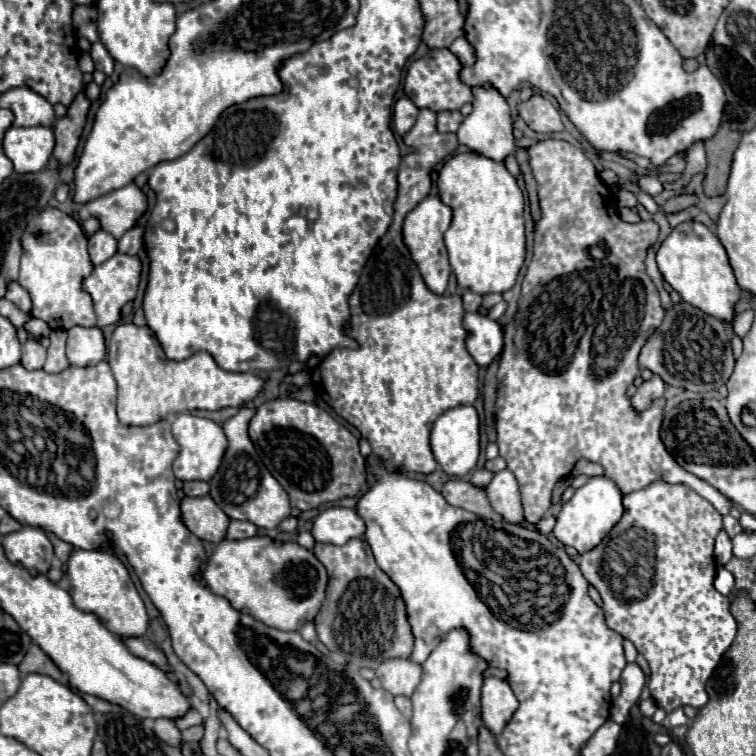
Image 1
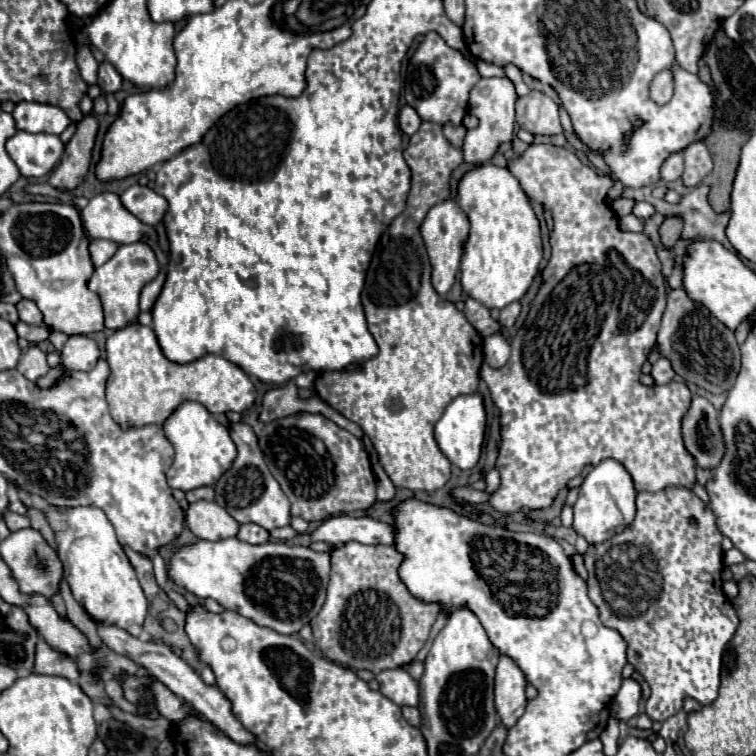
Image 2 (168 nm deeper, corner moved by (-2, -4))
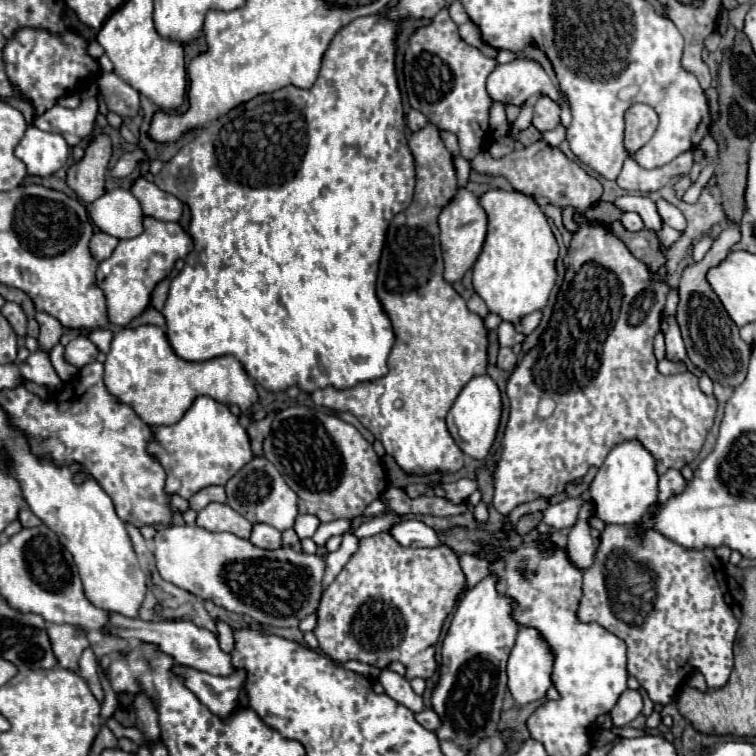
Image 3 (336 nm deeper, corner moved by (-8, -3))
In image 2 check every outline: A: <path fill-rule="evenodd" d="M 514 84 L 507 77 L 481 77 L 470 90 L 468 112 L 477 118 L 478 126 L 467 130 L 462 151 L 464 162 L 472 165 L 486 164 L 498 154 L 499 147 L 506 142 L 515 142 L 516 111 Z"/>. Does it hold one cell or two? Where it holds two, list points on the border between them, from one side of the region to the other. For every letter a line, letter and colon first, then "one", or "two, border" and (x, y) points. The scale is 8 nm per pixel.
A: one

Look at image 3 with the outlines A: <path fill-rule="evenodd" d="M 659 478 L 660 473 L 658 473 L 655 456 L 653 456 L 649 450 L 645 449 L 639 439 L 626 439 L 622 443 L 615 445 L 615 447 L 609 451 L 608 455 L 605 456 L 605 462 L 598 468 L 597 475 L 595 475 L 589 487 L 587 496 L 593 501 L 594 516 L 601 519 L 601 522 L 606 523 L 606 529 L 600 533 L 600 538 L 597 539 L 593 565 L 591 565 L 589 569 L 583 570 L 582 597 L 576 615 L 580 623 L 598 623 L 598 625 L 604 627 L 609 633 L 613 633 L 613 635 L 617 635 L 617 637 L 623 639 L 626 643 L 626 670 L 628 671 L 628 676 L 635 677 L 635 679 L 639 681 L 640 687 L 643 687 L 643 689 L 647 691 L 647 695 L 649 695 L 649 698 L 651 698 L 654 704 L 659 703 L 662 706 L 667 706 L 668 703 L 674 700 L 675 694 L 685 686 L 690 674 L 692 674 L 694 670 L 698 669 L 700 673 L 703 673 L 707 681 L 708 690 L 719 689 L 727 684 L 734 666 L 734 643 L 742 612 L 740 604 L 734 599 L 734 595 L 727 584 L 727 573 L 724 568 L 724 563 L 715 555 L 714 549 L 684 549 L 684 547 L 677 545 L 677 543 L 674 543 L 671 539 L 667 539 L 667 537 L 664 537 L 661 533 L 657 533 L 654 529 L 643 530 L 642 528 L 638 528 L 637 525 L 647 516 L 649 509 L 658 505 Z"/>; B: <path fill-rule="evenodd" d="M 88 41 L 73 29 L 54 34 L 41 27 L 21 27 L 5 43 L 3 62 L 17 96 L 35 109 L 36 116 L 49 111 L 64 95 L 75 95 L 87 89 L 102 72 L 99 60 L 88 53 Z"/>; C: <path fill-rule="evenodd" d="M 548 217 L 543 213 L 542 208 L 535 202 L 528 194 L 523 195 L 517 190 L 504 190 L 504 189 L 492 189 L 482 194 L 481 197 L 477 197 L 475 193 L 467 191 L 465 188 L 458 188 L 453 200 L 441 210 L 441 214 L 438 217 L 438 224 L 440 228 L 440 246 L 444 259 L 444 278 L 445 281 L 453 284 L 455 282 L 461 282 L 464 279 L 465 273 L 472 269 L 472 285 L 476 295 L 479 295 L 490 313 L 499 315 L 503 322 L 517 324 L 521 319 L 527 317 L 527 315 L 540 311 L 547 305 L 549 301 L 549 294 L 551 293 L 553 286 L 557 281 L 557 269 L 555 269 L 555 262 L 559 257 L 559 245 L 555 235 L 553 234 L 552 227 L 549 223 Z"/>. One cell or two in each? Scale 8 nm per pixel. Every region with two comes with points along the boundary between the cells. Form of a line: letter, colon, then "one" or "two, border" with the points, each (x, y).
A: two, border (606, 525), (612, 523), (636, 525)
B: one
C: two, border (479, 197), (478, 202), (486, 213), (487, 230), (482, 249), (472, 264), (472, 268)

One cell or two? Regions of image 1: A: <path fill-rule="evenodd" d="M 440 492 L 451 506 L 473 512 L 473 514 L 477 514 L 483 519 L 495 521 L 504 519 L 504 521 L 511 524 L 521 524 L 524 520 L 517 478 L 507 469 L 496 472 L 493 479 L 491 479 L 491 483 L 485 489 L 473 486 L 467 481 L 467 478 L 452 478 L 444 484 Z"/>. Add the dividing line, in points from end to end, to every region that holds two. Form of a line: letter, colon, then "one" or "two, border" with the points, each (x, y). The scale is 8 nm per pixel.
A: two, border (485, 489), (484, 492), (488, 503), (502, 518)

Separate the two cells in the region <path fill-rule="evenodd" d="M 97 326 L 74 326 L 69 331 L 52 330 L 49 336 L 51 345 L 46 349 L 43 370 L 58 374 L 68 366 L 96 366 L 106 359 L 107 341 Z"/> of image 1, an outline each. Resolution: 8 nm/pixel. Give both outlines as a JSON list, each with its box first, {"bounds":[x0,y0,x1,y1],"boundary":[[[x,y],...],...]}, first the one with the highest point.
[{"bounds":[66,326,107,367],"boundary":[[[74,326],[68,331],[66,355],[69,365],[76,367],[96,366],[106,359],[107,341],[97,326]]]},{"bounds":[43,330,69,374],"boundary":[[[52,330],[49,336],[51,345],[46,349],[46,361],[43,370],[49,374],[58,374],[66,370],[69,365],[69,359],[66,355],[66,341],[68,331]]]}]

